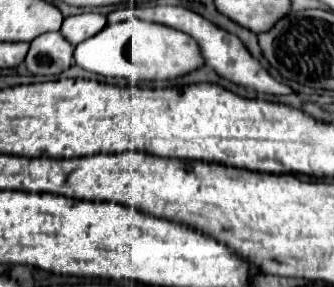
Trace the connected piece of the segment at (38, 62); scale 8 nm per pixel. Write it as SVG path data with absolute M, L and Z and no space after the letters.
M47 32L33 40L25 66L37 76L55 76L73 64L73 46L59 34Z

